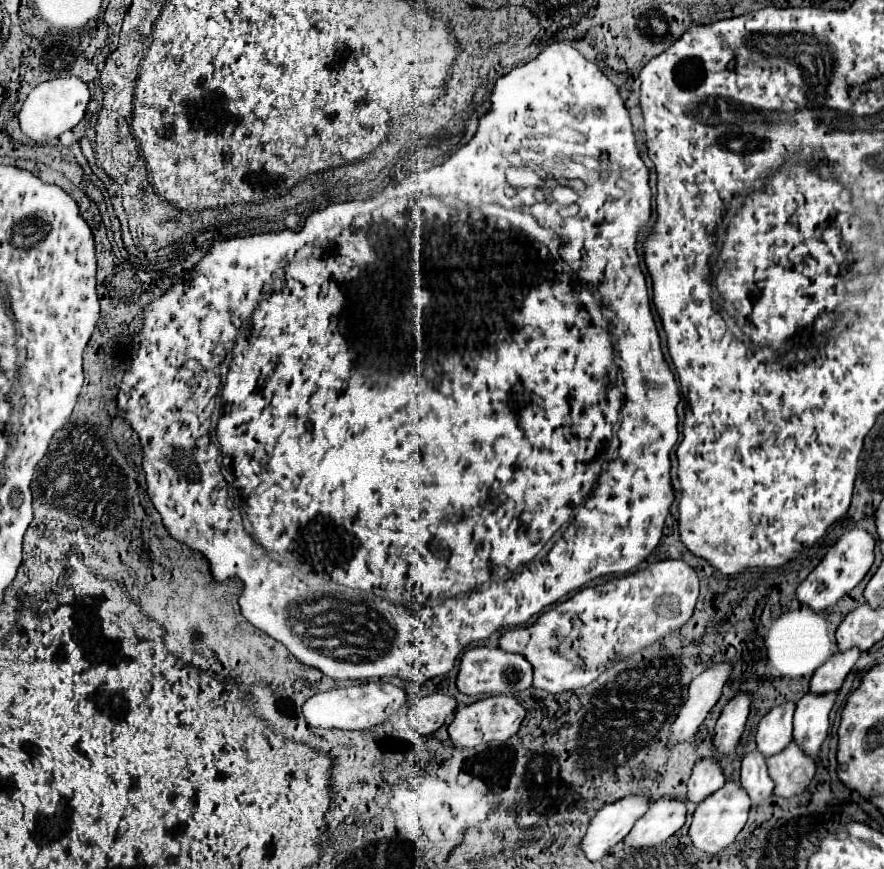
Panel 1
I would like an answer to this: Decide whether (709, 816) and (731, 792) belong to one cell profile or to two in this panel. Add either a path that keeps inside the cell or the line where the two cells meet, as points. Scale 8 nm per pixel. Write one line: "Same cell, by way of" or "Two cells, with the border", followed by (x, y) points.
Same cell, by way of (725, 804)

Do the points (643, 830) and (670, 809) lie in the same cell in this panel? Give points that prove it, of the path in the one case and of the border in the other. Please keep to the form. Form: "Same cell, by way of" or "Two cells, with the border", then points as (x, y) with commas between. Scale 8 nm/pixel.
Same cell, by way of (656, 820)

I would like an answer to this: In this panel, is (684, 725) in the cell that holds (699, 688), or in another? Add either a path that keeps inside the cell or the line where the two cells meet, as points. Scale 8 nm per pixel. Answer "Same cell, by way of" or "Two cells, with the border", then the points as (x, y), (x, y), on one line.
Same cell, by way of (696, 707)

